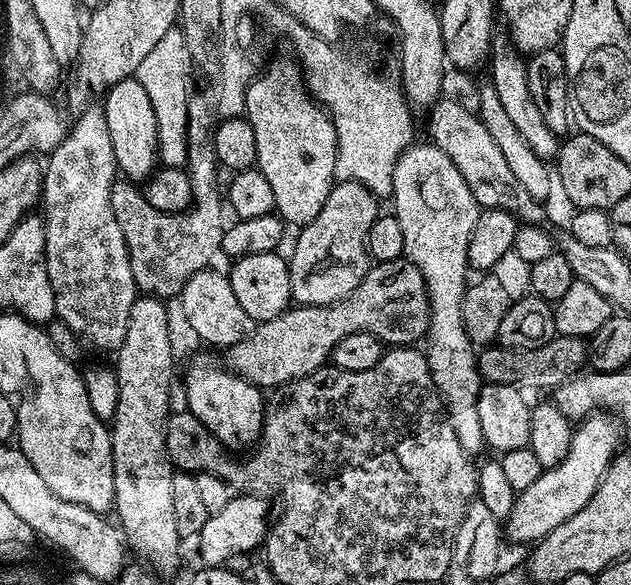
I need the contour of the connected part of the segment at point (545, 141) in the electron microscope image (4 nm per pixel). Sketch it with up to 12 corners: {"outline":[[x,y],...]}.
{"outline":[[493,34],[490,86],[526,145],[552,161],[561,140],[527,85],[525,56]]}

